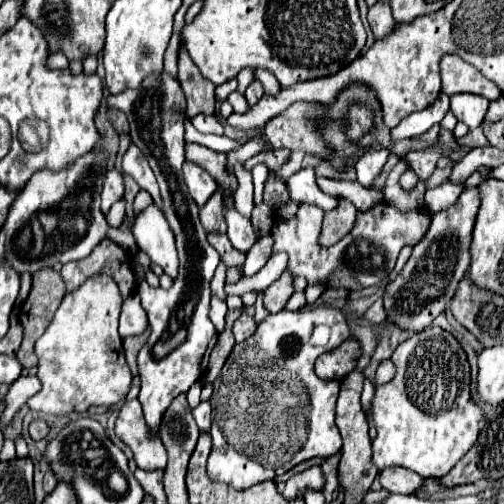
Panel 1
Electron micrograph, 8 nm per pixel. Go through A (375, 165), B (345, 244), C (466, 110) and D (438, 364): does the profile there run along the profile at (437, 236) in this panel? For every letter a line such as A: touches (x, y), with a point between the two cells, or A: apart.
A: apart
B: touches (425, 232)
C: apart
D: touches (423, 329)

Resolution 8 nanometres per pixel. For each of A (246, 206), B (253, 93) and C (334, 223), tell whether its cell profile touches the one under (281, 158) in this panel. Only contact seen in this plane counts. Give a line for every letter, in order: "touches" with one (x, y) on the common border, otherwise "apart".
A: touches (245, 168)
B: apart
C: apart

